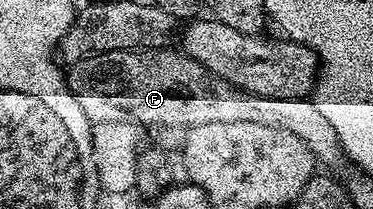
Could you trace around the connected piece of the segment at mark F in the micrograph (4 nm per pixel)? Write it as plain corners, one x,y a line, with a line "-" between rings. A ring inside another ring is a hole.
171,47
109,51
84,57
70,66
71,73
69,69
66,74
67,88
87,120
95,125
129,123
190,131
205,127
205,123
257,123
261,127
284,129
301,139
320,166
339,169
345,165
339,137
317,111
314,100
269,99
244,93
215,77
191,57
167,48

